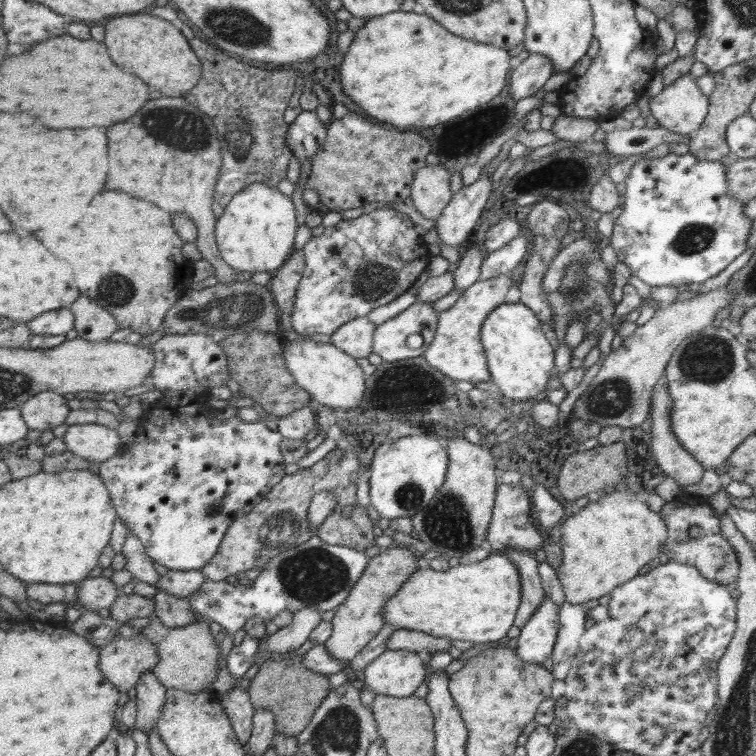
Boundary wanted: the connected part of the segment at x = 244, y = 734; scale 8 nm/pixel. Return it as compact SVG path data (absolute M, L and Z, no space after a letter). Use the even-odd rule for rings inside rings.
M236 683L227 693L220 695L220 704L230 719L238 741L244 746L252 734L255 711L252 707L252 701L248 698L248 691Z

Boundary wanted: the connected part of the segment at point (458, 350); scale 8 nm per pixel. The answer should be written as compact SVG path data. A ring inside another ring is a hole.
M509 274L478 280L464 291L452 307L439 312L436 334L423 354L428 364L455 381L466 380L474 384L490 381L491 374L480 341L480 328L496 306L508 303L507 295L512 286L514 280Z

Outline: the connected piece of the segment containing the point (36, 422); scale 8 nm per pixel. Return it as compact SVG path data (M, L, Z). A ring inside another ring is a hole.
M52 391L36 393L18 408L28 428L41 432L63 424L71 411L66 398Z

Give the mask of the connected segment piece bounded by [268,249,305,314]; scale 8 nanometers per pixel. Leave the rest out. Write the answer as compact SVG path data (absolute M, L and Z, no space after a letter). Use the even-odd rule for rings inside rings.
M295 249L276 270L268 282L268 288L274 296L274 302L281 313L292 314L298 284L305 268L304 251Z

